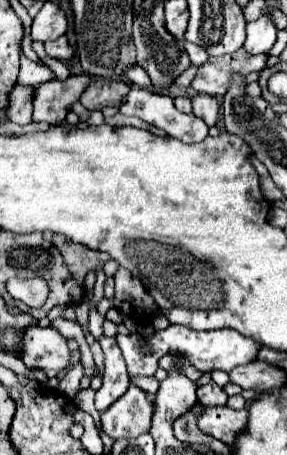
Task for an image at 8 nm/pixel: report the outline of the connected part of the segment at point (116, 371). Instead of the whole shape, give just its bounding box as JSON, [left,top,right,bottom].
[95,336,131,412]

